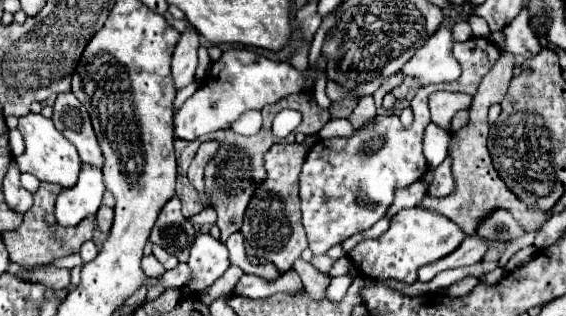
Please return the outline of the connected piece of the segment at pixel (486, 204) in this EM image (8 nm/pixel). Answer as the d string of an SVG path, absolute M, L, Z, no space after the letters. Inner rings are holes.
M501 53L499 61L491 67L491 71L483 77L481 85L479 85L479 91L475 93L475 99L473 99L473 105L469 107L469 125L461 127L457 133L451 136L448 156L452 159L452 171L455 179L455 193L447 195L447 197L433 197L429 193L423 195L421 203L423 207L427 209L433 209L445 217L449 217L453 223L456 223L467 233L467 235L475 235L475 227L477 223L489 215L493 209L497 207L503 207L507 211L513 213L513 217L525 227L525 231L533 231L537 229L545 215L541 209L535 209L535 207L527 207L523 205L507 187L505 183L501 181L501 177L497 175L493 163L489 157L483 157L483 155L489 155L487 151L487 131L489 131L489 121L487 121L487 109L491 103L499 103L505 93L507 93L507 87L509 87L509 81L513 77L513 67L515 67L515 55L513 53Z

